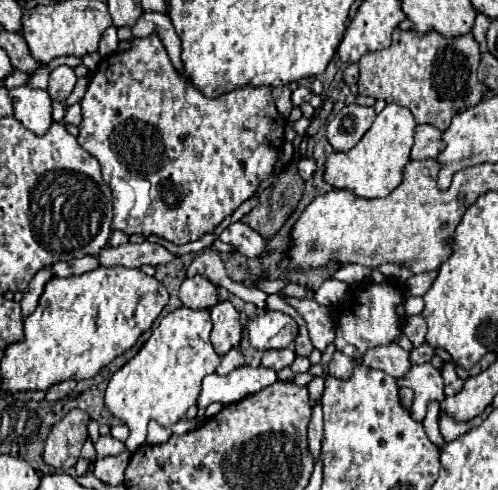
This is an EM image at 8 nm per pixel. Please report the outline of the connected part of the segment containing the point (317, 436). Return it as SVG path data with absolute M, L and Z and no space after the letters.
M317 404L312 408L311 424L309 424L309 450L315 462L319 460L321 442L323 442L323 414L321 414L321 404Z

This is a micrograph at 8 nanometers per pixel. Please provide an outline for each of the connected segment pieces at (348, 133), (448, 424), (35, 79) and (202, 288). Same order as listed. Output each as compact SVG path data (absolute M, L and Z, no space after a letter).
M347 104L327 124L327 138L335 150L351 150L375 120L373 106Z
M441 414L439 416L439 428L441 428L441 434L443 434L443 438L447 440L447 442L451 442L451 440L455 440L455 438L459 438L459 436L463 436L463 434L467 434L471 428L475 428L477 424L481 422L481 418L473 418L473 420L469 420L469 422L455 422L453 418L449 418L449 416L445 416L445 414Z
M39 64L39 68L29 74L27 86L29 88L43 88L43 90L47 88L47 66L45 64Z
M203 276L185 278L177 296L183 302L183 306L193 310L211 308L217 304L217 288Z

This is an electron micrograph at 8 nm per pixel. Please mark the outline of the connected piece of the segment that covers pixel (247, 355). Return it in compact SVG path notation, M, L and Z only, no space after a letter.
M247 330L243 332L239 350L241 350L243 358L245 358L245 364L249 364L249 366L259 366L259 364L261 364L261 354L263 354L263 352L261 352L261 350L255 350L255 348L249 344L249 340L247 340Z

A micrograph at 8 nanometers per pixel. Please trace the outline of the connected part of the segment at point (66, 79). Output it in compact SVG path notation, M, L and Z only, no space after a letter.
M69 66L55 68L49 76L49 88L47 88L49 96L57 102L65 102L75 86L75 80L77 80L77 76L75 76L73 68L69 68Z

